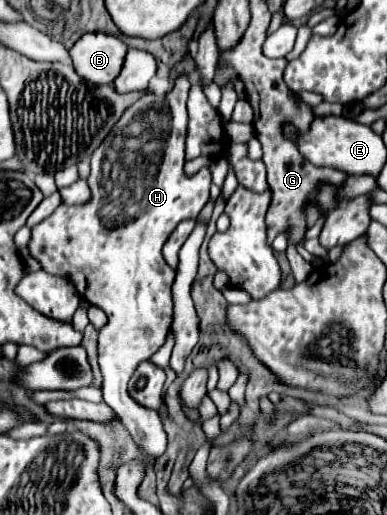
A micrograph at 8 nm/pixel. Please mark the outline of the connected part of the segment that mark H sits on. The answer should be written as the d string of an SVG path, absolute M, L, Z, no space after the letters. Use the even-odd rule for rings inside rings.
M184 73L174 79L172 91L168 91L160 99L160 105L154 105L156 103L154 97L146 97L144 103L150 103L148 107L140 107L140 103L128 107L128 113L122 115L122 119L114 125L112 133L102 141L102 145L92 155L92 173L88 177L92 201L76 209L62 205L60 209L56 209L56 213L52 213L52 217L32 227L32 241L30 241L30 253L42 263L44 271L70 277L80 297L84 297L90 305L100 307L108 315L108 323L100 329L100 337L98 337L98 363L104 377L102 383L104 401L114 409L120 423L134 437L136 445L152 457L160 457L166 451L166 433L162 429L162 421L158 413L152 413L152 409L142 407L128 395L128 381L136 365L152 357L162 347L168 327L172 323L170 289L176 271L166 265L162 257L162 245L182 219L196 219L210 197L210 171L204 169L204 173L186 177L182 169L184 141L188 129L188 111L186 111L188 91L190 91L190 81L188 75ZM140 113L142 113L142 125L138 123ZM148 143L150 143L150 151L142 151L140 145L148 145Z

